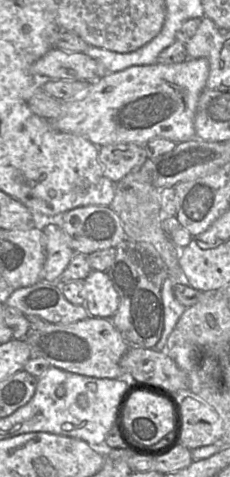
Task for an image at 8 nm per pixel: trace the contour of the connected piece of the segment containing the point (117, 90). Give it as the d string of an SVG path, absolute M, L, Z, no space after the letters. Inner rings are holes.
M201 57L181 63L135 65L105 73L90 81L79 96L62 101L61 114L52 126L62 132L83 136L102 147L111 144L146 145L155 138L181 143L196 137L194 118L200 93L209 75L209 61Z

